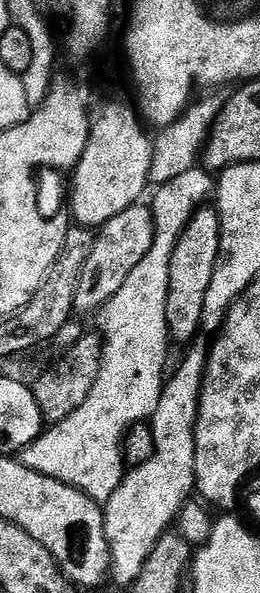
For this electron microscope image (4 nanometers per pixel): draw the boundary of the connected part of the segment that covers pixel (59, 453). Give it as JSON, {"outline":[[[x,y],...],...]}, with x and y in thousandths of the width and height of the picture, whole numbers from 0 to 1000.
{"outline":[[[758,280],[596,319],[600,332],[577,339],[592,374],[577,428],[515,449],[469,489],[454,489],[454,496],[438,496],[438,503],[423,503],[377,528],[377,560],[392,568],[385,622],[346,664],[331,664],[331,678],[315,678],[269,705],[238,705],[238,712],[173,720],[150,739],[73,764],[77,781],[115,793],[296,823],[388,853],[412,850],[438,826],[454,826],[477,811],[481,737],[523,715],[581,710],[592,691],[608,691],[654,582],[638,550],[654,435],[700,388],[796,339],[785,336],[796,331],[804,336],[819,317],[819,292]]]}

